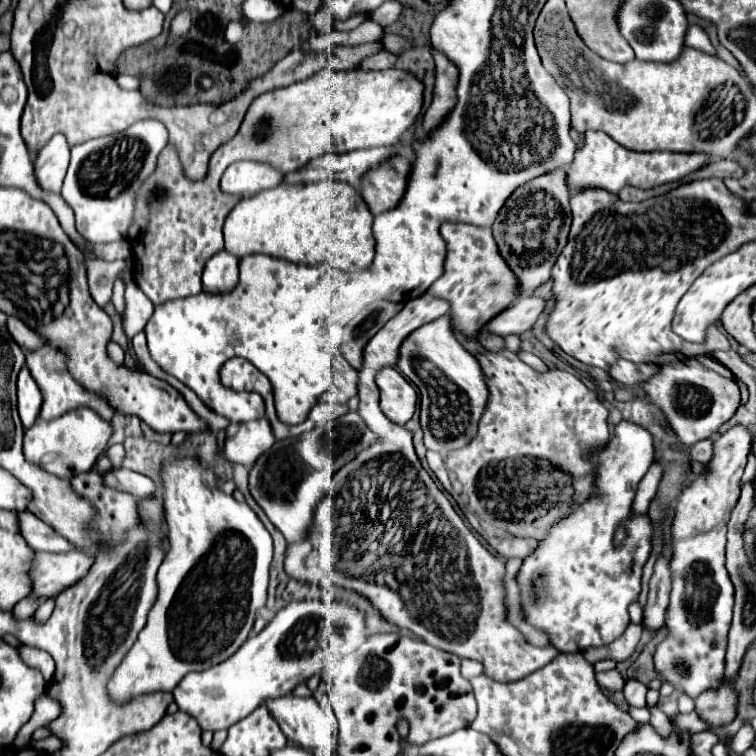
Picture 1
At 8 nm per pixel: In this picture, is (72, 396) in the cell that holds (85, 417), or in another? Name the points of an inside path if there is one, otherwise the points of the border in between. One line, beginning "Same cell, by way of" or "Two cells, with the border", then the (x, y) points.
Two cells, with the border (40, 416), (47, 420), (55, 419), (69, 410), (84, 406), (94, 409), (94, 411), (98, 412), (98, 415), (111, 421)

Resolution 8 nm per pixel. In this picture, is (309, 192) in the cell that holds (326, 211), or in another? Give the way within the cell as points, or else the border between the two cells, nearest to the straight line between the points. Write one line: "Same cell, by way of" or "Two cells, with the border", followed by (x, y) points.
Same cell, by way of (324, 197)

